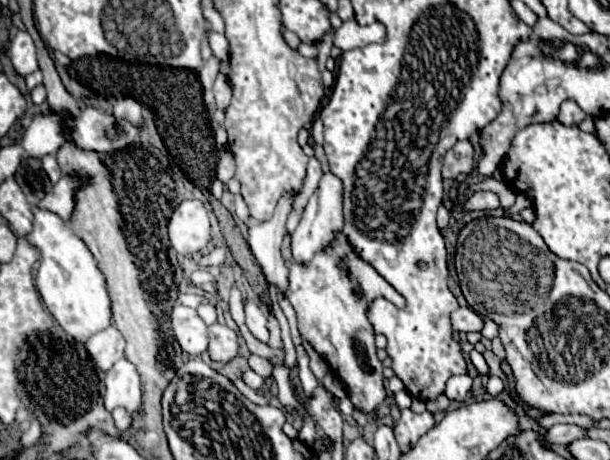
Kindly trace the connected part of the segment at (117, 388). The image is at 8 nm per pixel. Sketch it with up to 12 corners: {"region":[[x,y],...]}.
{"region":[[118,360],[106,374],[104,406],[142,410],[140,376]]}

